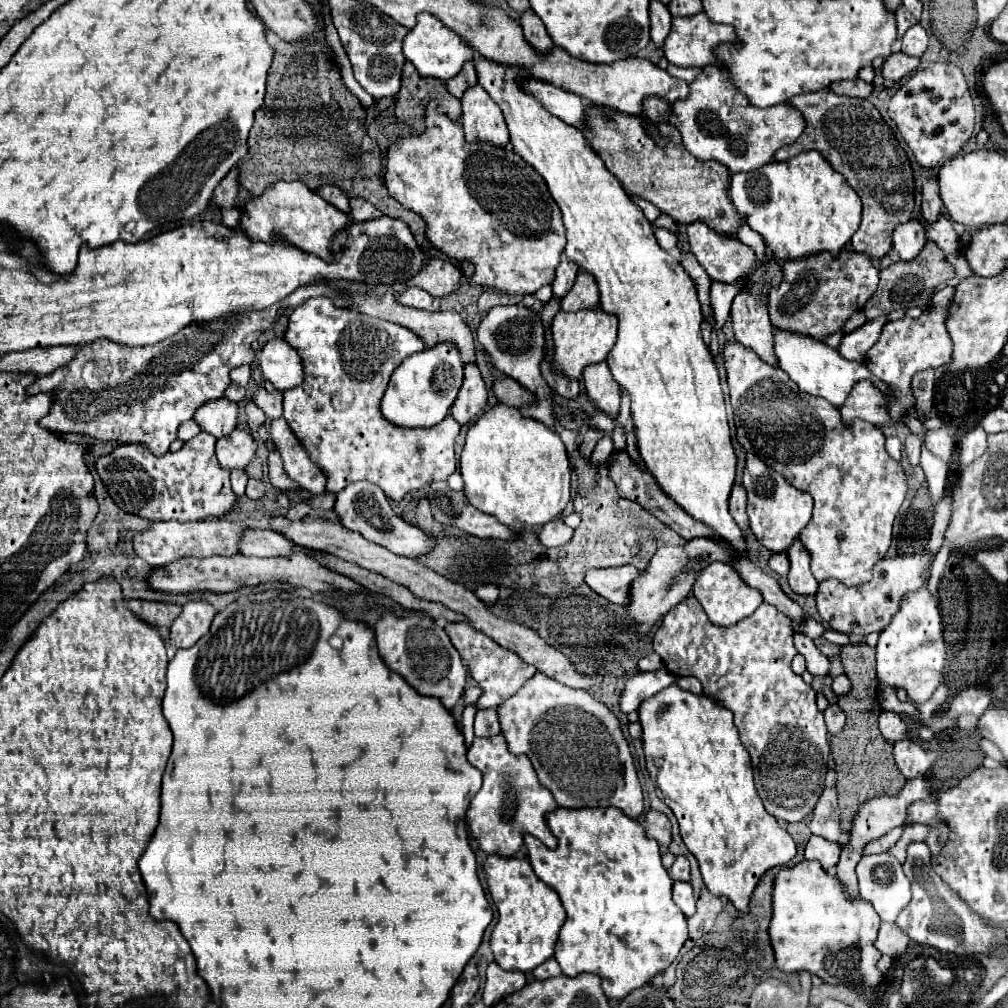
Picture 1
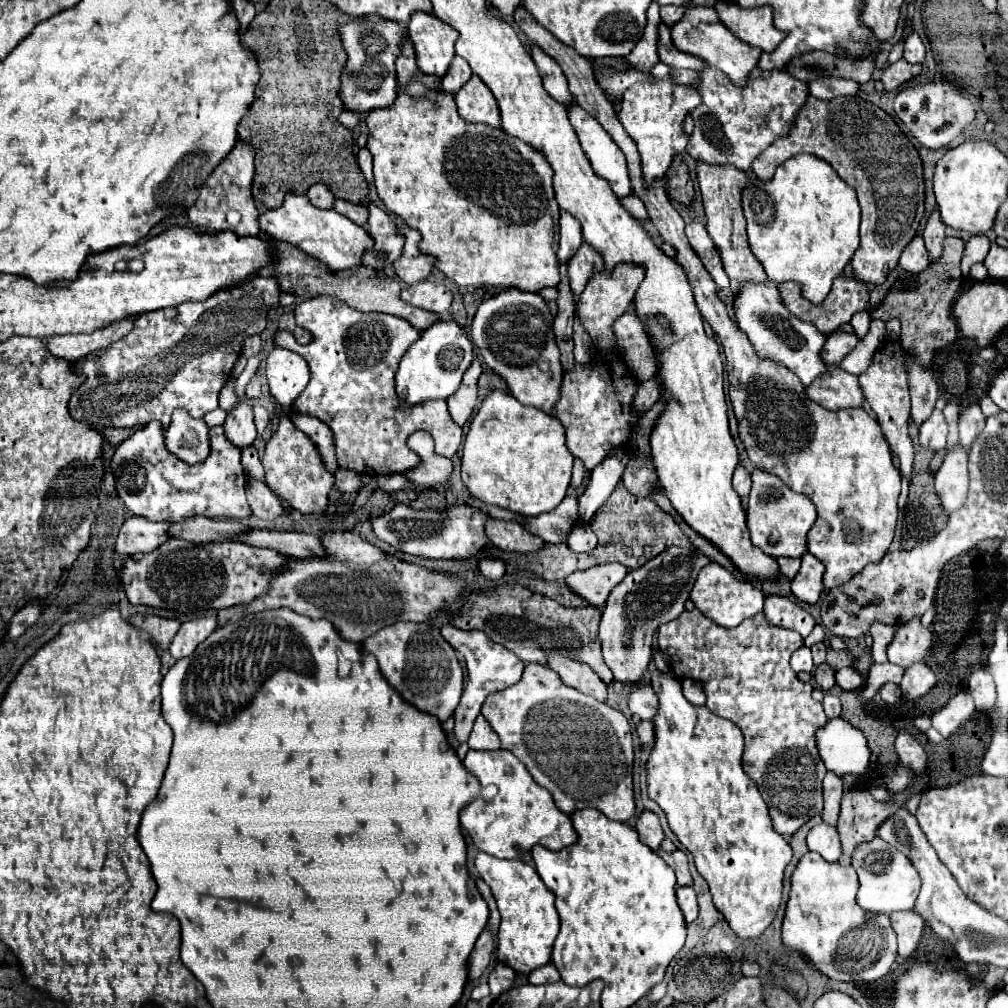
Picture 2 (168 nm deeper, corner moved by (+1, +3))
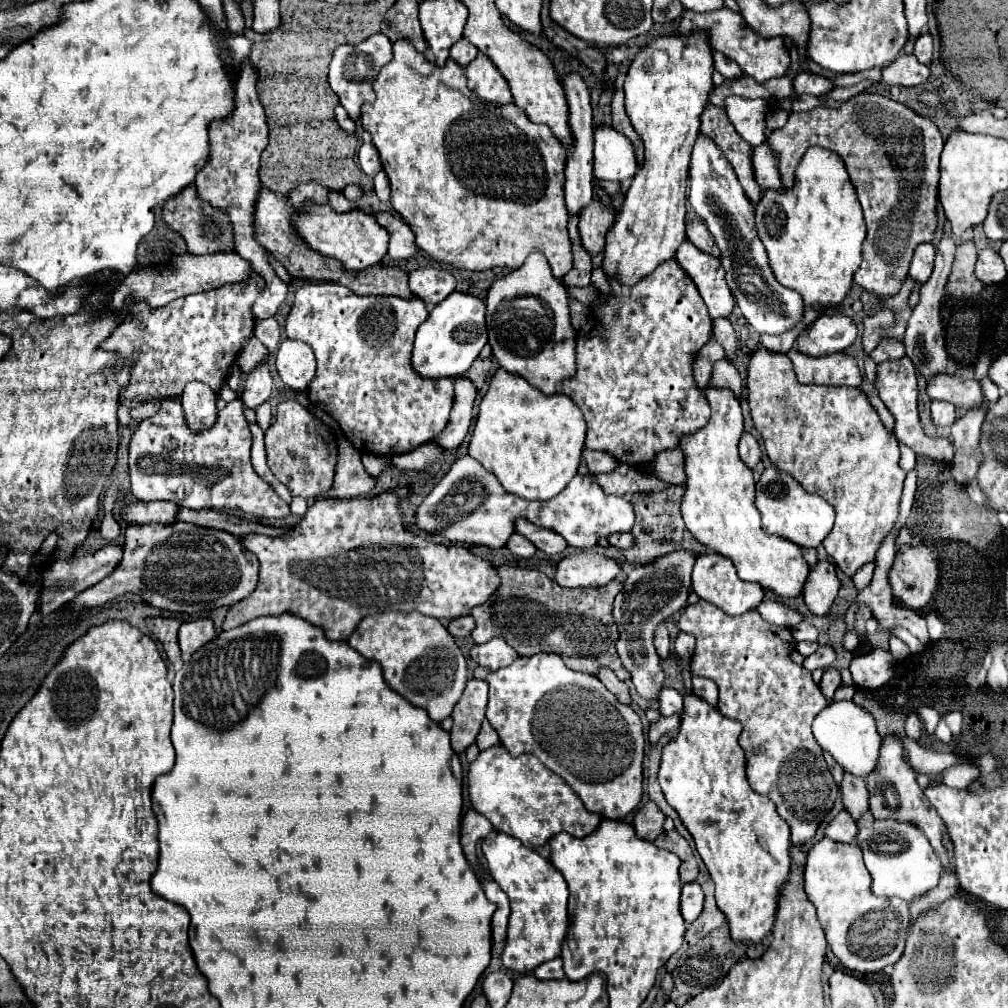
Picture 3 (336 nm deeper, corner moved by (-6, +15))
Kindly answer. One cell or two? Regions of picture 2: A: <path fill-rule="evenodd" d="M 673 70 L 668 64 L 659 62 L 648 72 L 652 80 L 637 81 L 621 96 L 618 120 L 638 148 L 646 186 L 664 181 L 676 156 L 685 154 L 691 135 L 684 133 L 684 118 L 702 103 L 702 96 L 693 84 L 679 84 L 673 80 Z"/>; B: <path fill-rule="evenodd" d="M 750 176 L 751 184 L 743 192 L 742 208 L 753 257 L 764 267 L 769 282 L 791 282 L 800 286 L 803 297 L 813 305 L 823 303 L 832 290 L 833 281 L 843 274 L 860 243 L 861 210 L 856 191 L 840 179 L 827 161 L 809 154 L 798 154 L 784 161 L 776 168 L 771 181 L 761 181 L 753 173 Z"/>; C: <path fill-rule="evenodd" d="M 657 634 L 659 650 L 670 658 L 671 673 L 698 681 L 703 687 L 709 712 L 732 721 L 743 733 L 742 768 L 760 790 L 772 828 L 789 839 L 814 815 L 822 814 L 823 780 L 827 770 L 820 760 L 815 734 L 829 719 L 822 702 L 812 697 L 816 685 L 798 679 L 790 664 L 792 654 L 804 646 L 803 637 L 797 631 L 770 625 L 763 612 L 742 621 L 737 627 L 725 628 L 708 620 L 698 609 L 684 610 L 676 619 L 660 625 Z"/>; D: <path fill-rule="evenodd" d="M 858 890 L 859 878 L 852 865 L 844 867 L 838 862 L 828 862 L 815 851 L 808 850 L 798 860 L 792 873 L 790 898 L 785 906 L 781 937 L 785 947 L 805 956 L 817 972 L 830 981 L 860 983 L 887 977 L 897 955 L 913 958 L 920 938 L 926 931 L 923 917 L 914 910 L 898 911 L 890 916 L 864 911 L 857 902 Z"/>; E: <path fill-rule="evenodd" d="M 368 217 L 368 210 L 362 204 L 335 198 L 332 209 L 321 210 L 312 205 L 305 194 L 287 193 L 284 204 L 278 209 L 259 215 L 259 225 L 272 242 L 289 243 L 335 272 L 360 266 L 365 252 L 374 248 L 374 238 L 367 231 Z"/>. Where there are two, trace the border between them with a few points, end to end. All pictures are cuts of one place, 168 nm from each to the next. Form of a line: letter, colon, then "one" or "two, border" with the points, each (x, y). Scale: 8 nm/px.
A: one
B: one
C: one
D: two, border (889, 916), (890, 926), (896, 935), (897, 954)
E: two, border (332, 208), (349, 218), (366, 228)

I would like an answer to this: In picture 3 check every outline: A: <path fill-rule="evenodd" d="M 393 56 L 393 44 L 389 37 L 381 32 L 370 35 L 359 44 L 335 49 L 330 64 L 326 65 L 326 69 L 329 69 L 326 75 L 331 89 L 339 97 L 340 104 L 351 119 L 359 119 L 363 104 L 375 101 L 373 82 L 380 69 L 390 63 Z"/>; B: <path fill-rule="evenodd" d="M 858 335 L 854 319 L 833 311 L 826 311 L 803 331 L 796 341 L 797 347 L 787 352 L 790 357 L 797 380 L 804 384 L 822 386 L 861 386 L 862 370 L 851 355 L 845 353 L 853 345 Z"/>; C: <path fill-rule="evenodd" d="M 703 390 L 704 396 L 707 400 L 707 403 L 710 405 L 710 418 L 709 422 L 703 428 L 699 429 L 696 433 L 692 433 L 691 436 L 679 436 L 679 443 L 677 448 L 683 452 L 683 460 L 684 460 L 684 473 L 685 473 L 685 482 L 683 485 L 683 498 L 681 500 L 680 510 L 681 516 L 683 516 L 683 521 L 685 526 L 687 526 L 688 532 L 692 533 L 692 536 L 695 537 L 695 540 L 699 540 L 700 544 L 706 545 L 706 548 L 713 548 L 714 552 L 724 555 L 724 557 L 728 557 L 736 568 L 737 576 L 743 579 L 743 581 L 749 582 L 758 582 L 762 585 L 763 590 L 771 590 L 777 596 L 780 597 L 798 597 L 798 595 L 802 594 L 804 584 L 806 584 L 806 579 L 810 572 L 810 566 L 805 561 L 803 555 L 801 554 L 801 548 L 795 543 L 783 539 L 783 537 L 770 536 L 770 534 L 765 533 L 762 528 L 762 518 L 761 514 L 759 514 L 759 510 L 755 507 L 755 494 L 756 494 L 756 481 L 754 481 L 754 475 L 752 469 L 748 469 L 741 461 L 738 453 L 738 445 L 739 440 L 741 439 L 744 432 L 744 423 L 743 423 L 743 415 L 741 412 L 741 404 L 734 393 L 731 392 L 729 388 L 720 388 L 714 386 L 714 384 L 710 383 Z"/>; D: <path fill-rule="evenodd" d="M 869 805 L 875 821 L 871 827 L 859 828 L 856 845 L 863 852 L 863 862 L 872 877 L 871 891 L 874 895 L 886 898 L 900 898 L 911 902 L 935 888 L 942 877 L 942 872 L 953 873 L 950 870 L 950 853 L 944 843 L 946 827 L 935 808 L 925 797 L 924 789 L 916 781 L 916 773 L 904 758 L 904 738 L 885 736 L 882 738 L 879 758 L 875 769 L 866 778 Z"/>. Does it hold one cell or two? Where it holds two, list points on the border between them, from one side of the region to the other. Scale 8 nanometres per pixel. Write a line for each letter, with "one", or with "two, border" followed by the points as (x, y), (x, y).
A: one
B: two, border (797, 347), (799, 351), (811, 356), (820, 356), (839, 351), (844, 352)
C: one
D: two, border (875, 820), (893, 818), (916, 825), (929, 841), (934, 854), (940, 860), (942, 871)

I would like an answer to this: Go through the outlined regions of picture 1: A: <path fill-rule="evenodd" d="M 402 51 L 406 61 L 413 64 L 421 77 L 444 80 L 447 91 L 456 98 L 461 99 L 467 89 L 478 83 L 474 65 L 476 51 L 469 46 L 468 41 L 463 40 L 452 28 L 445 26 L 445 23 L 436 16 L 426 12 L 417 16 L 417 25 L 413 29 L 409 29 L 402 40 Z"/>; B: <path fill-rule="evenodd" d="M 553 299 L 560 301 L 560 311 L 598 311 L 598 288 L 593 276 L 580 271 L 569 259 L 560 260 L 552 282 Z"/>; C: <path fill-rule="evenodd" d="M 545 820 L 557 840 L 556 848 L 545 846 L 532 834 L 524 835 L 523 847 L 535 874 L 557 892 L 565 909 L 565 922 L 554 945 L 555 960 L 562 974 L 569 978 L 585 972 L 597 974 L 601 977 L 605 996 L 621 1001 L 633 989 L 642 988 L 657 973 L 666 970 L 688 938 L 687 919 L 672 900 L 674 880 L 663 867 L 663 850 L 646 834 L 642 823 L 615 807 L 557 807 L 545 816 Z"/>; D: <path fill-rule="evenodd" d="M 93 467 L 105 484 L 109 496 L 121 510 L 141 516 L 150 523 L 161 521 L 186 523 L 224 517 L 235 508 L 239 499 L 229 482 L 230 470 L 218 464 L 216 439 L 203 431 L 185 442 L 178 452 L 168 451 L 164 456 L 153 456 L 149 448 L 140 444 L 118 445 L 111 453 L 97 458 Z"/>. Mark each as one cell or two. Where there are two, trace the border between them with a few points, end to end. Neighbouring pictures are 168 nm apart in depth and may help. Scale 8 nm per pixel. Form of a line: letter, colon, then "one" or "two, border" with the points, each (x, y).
A: two, border (473, 61), (466, 62), (455, 75), (445, 81)
B: two, border (579, 270), (570, 290), (560, 301)
C: one
D: one

